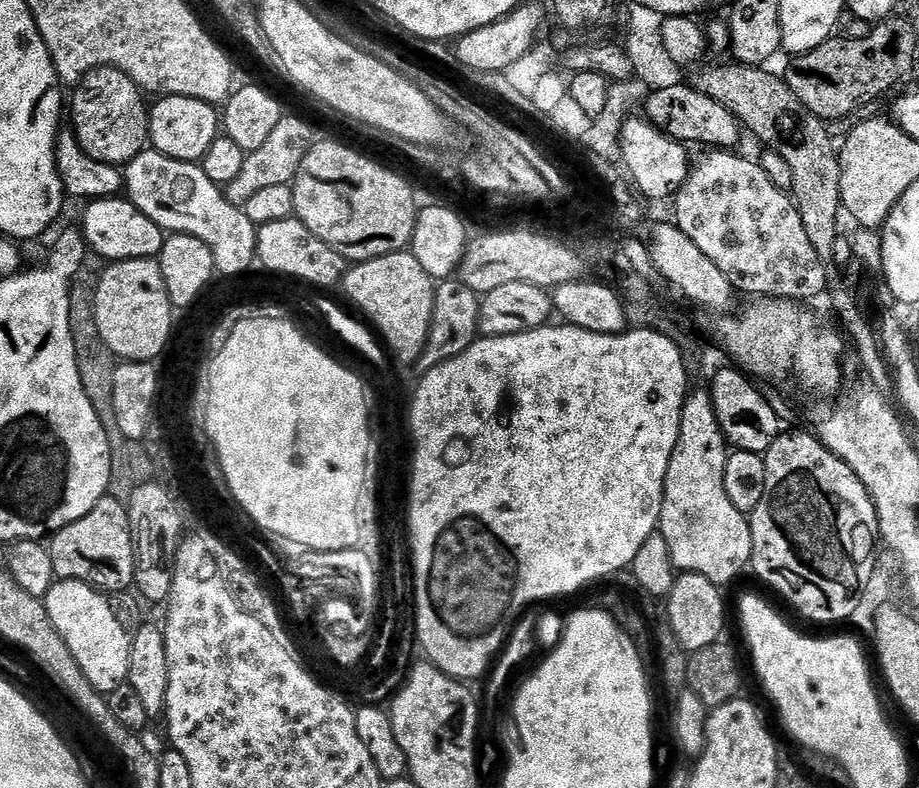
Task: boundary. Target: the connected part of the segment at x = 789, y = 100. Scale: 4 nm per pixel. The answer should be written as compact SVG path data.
M693 65L687 69L684 76L684 83L706 96L712 98L714 102L722 104L726 110L735 116L740 124L748 129L763 143L762 146L774 150L784 158L785 162L792 169L793 188L790 191L799 210L799 217L802 218L802 226L805 227L809 241L813 243L814 250L818 253L824 267L834 266L833 243L840 235L838 228L838 218L842 216L842 205L840 202L841 190L841 166L839 153L836 144L832 142L829 128L825 121L818 119L812 112L806 110L798 98L790 91L787 81L780 79L768 72L769 69L755 65L722 66L704 70L701 65Z

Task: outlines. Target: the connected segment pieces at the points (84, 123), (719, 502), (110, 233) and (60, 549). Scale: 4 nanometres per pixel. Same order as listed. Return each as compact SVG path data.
M100 68L81 80L73 92L76 93L70 96L70 128L82 150L91 159L104 164L127 166L146 148L149 143L150 108L147 103L144 105L145 97L130 77L117 68Z
M689 391L682 406L678 442L674 446L674 454L670 454L670 466L666 470L658 530L666 538L666 546L670 546L670 558L681 573L693 572L702 578L710 578L710 582L718 586L725 586L731 580L738 579L740 571L752 563L752 525L749 517L739 512L730 498L726 498L724 475L729 451L730 445L722 434L711 391Z
M127 198L99 199L91 201L84 212L82 231L84 241L104 262L117 260L150 260L159 257L166 233L154 221Z
M104 495L94 510L90 510L90 514L55 533L50 540L50 551L54 570L61 580L77 580L105 594L124 592L133 587L136 579L136 551L128 509L124 502L112 496Z

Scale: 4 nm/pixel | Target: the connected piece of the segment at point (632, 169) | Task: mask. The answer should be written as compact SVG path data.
M629 118L624 124L621 135L621 154L623 167L628 167L627 175L634 185L635 191L645 201L664 200L675 197L676 191L686 182L690 171L688 164L689 150L683 143L672 140L664 132L659 132L647 118Z

